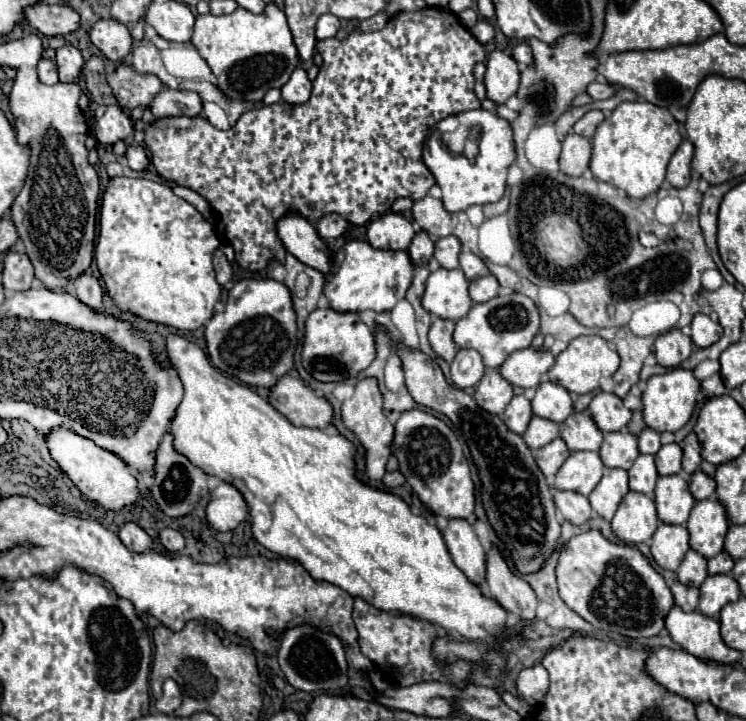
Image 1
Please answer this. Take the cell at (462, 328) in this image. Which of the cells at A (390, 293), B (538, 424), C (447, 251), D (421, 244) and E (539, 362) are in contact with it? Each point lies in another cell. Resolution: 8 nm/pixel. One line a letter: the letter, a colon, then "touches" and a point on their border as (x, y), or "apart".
A: apart
B: apart
C: apart
D: apart
E: touches (511, 353)

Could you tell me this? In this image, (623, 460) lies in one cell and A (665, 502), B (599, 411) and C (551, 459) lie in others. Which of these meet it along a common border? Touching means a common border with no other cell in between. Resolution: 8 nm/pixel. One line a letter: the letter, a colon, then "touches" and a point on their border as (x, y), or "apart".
A: apart
B: touches (614, 430)
C: apart

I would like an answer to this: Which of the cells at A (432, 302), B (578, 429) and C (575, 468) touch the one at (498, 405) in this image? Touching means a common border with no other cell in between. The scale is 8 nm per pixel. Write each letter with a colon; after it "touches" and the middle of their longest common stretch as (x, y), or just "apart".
A: apart
B: apart
C: apart

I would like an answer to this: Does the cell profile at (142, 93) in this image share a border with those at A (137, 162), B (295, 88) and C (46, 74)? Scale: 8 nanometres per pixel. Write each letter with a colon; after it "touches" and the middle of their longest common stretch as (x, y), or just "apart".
A: apart
B: apart
C: apart

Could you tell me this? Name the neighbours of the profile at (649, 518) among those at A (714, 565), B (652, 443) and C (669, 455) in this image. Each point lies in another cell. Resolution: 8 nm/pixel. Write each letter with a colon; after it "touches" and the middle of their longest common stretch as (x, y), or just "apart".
A: apart
B: apart
C: apart

